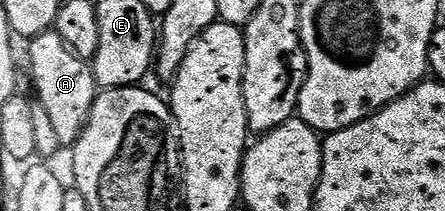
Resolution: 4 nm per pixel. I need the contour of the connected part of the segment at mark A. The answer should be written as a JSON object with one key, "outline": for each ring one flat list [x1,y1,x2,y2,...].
{"outline":[[54,29,31,39,27,47,28,67,32,70,32,83,36,86,37,97,40,98,39,106,46,109,61,148,71,148,73,143,80,140,80,134,84,131,88,114,98,94,92,68,68,48,66,41,62,41,62,37]]}

